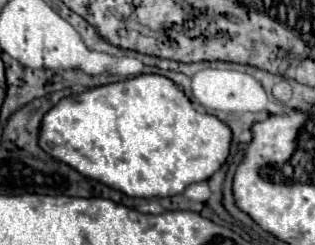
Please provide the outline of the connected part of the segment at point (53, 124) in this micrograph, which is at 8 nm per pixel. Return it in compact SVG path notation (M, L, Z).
M139 75L139 77L127 79L127 81L119 81L119 83L109 83L109 85L103 85L103 87L87 89L81 95L75 95L75 97L65 97L65 99L61 99L43 117L41 135L39 135L39 145L41 145L41 149L45 153L49 153L51 157L55 157L55 159L71 165L73 169L77 169L79 173L83 173L83 177L91 177L95 181L101 181L107 187L117 189L117 191L123 191L129 197L173 197L173 195L183 193L193 183L207 181L227 161L229 151L231 151L231 141L233 141L233 131L231 131L231 127L227 123L223 123L215 115L209 115L209 113L201 111L197 105L191 103L191 99L183 93L183 89L177 83L173 83L171 79L167 79L163 75Z

